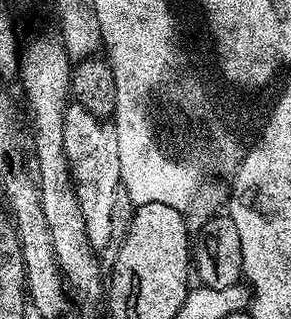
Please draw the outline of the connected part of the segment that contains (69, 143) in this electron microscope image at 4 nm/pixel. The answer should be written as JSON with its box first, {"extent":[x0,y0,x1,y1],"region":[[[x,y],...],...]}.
{"extent":[63,105,121,252],"region":[[[70,105],[63,124],[63,152],[73,176],[73,187],[77,189],[87,240],[99,252],[114,241],[113,209],[117,206],[117,194],[119,198],[121,190],[117,132],[106,119],[96,118],[87,112],[87,108]]]}

